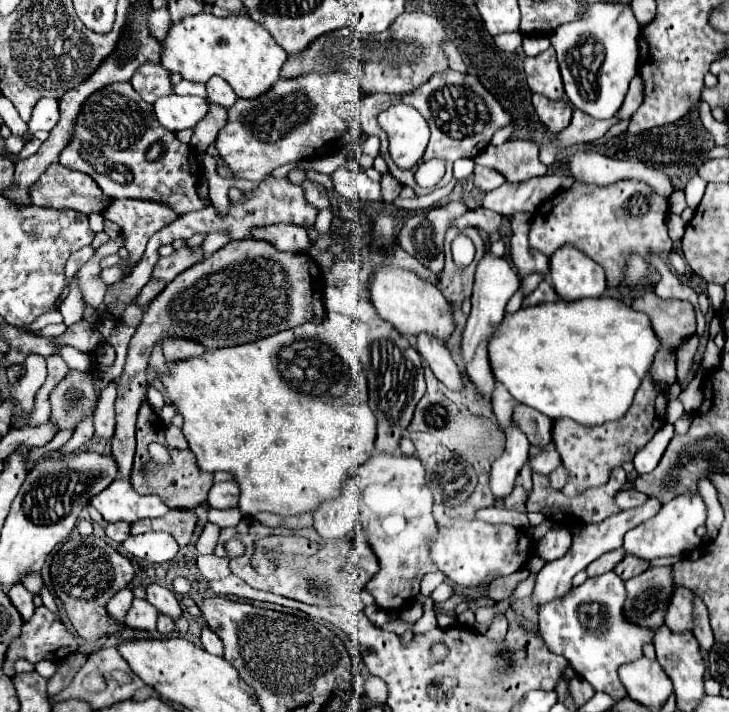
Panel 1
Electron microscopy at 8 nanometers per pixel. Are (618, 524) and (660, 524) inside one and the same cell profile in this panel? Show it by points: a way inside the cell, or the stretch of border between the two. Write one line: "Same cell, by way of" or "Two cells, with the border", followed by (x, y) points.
Two cells, with the border (622, 548), (627, 531), (633, 530), (637, 525), (653, 518), (661, 510), (662, 504)

